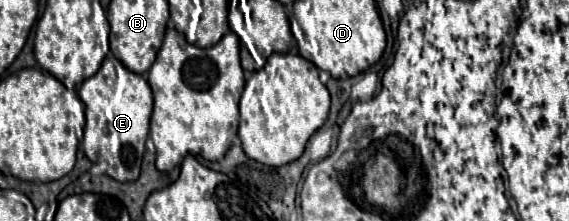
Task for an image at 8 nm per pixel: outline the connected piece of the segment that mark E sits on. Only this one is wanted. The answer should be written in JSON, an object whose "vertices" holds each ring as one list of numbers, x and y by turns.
{"vertices":[[107,56,99,72,83,82,78,95,85,104,87,120,83,138,85,156,91,162,105,162,107,174,119,182,137,180,153,110,153,94,147,80,141,74,129,72,119,60]]}

